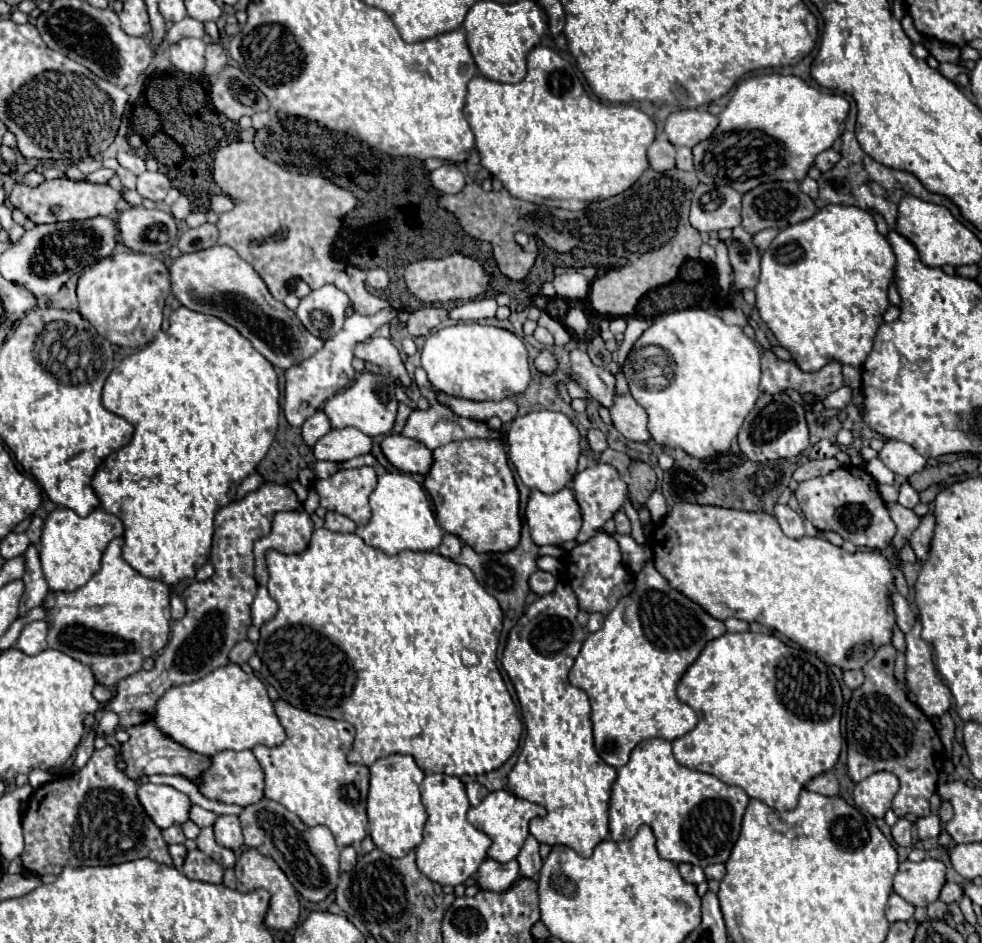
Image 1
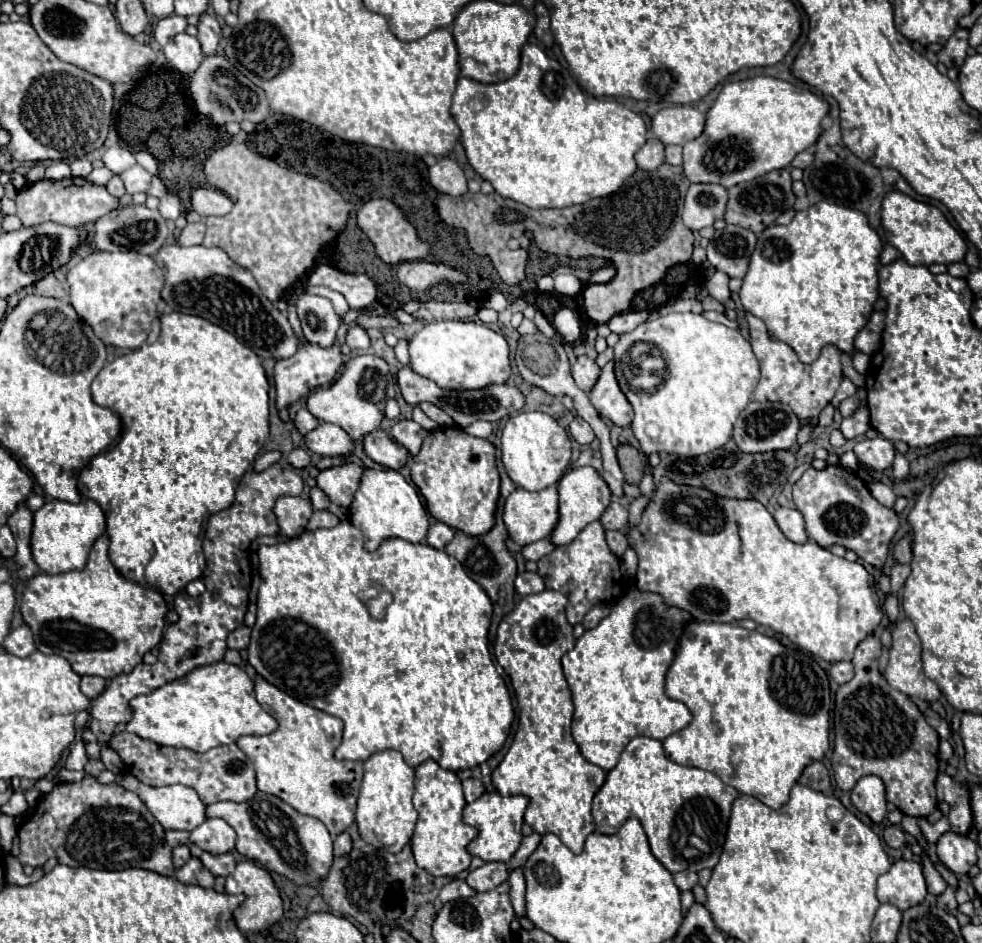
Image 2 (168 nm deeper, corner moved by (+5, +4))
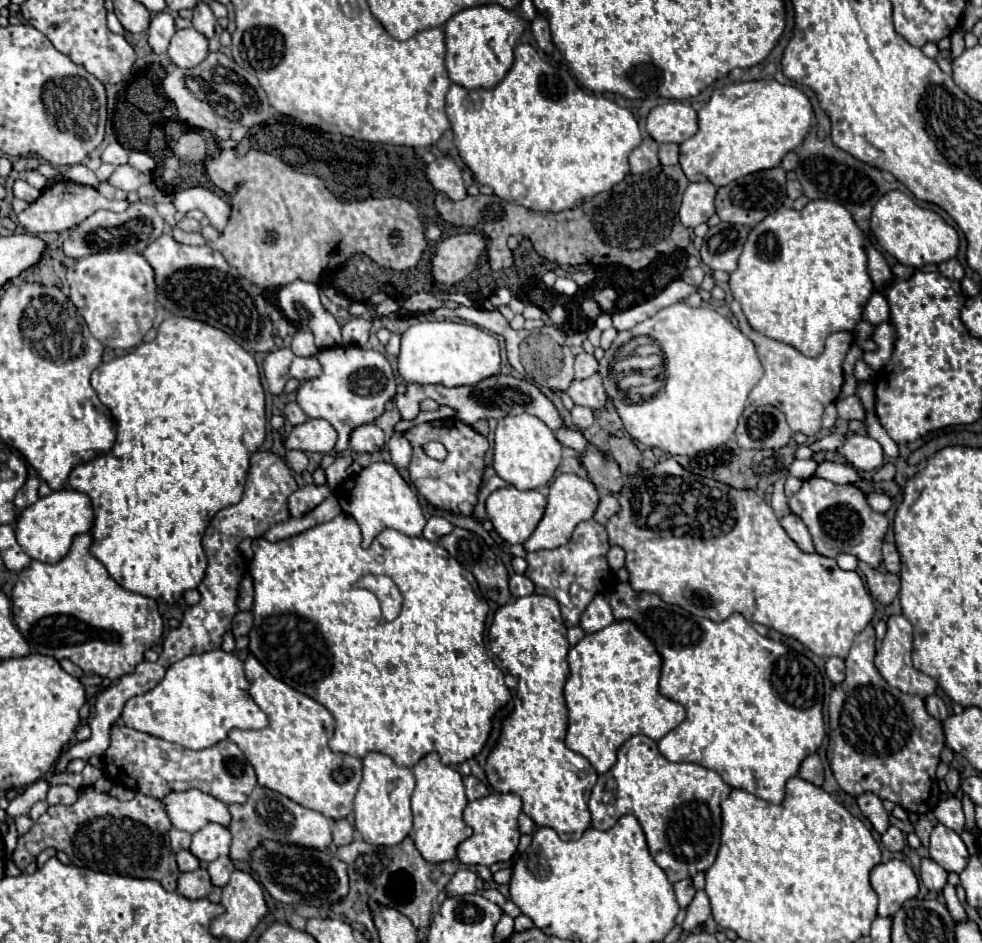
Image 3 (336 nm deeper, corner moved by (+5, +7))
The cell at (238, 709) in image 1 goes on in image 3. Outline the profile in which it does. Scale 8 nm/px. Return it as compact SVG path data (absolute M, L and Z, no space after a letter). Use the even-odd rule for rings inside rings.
M213 649L211 653L201 653L201 655L191 655L185 657L173 665L169 665L163 681L137 697L131 697L125 703L125 709L121 713L123 721L127 727L143 731L147 735L165 739L169 743L183 745L187 749L207 749L213 747L215 743L227 739L227 733L231 729L263 729L269 725L265 713L255 705L255 701L249 695L249 681L243 671L243 663L235 653L225 653L223 649Z

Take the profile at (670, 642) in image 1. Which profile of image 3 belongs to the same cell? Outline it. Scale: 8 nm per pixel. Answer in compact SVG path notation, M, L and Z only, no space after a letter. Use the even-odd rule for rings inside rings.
M619 621L593 635L585 635L583 641L569 649L567 661L571 677L565 683L565 701L569 709L569 731L565 745L583 755L597 773L605 773L615 765L617 749L629 737L647 735L653 741L659 741L685 719L685 707L659 693L661 657L657 655L651 639L647 639L631 621Z

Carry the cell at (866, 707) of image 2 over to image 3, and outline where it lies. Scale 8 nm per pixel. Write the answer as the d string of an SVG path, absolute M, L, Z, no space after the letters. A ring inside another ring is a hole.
M867 625L855 641L845 659L845 681L835 685L829 699L829 747L827 759L839 787L851 797L861 793L875 793L879 799L889 799L895 805L901 805L909 813L929 813L941 799L937 785L935 769L939 765L939 753L945 747L945 735L941 721L933 719L925 711L925 703L919 695L901 693L899 689L889 687L889 683L875 669L875 629Z

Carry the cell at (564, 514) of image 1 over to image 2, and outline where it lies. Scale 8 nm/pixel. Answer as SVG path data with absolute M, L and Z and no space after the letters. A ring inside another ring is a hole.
M549 486L541 492L517 488L505 502L503 520L509 536L521 546L549 538L559 522L557 486Z

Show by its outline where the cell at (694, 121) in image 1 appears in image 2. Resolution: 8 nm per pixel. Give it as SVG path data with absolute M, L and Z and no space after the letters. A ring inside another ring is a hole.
M669 106L653 116L651 130L663 144L685 144L705 128L705 114L695 106Z

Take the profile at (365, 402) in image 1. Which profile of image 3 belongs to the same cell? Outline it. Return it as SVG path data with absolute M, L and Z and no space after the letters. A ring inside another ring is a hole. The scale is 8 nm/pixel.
M331 347L315 355L321 363L321 375L303 381L297 389L297 403L307 417L319 417L333 425L337 431L335 451L343 453L349 449L349 435L355 427L375 421L383 411L385 403L393 399L397 383L389 361L371 349L363 347Z

